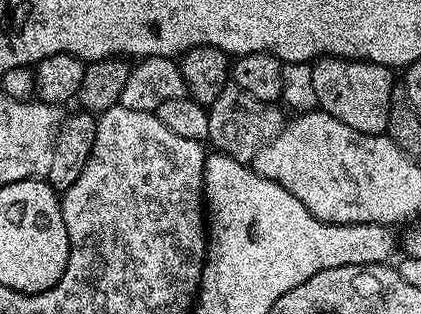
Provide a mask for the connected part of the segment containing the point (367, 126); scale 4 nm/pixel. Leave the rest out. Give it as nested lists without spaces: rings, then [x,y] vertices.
[[[321,57],[311,62],[312,74],[314,75],[314,92],[318,94],[318,106],[323,112],[334,115],[334,119],[338,119],[342,123],[346,123],[346,127],[354,127],[354,131],[362,131],[363,133],[383,134],[388,128],[388,120],[390,119],[391,105],[391,87],[394,82],[392,76],[393,70],[386,65],[375,65],[369,61],[350,61],[347,57]]]

